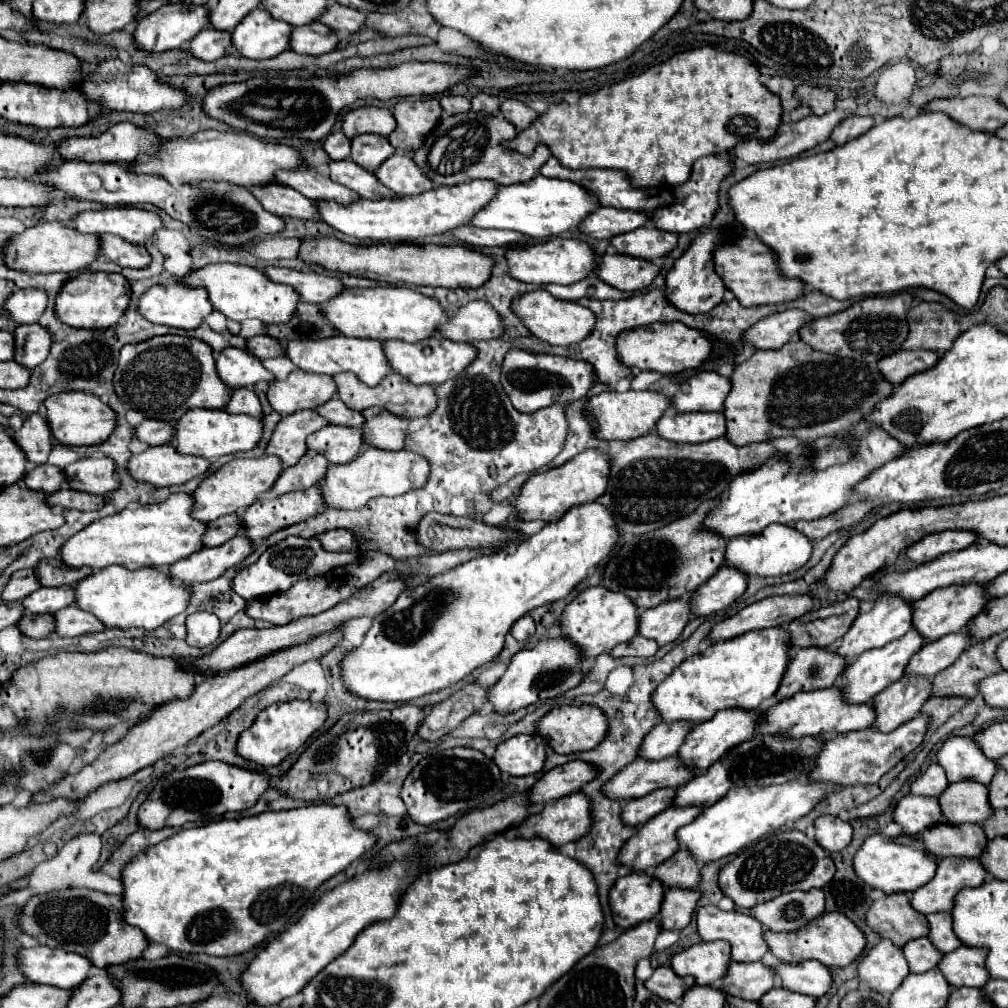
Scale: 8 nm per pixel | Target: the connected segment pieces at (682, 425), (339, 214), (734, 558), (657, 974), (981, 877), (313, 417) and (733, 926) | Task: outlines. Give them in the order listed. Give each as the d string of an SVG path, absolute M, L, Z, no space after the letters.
M668 412L658 420L656 432L680 444L708 442L726 434L726 418L722 412Z
M472 180L458 186L440 186L436 190L428 190L420 196L402 196L400 200L364 200L350 206L342 206L336 202L318 202L320 218L330 224L332 228L340 230L342 234L354 236L354 238L370 238L374 242L388 240L388 242L408 242L418 240L424 236L436 236L444 234L448 230L454 230L458 226L468 226L472 216L480 212L500 188L498 182L488 180Z
M772 524L766 530L762 530L760 534L738 536L738 538L728 540L724 564L742 570L748 576L752 576L752 574L758 574L758 576L784 576L784 574L796 572L798 568L802 568L810 560L812 544L814 542L810 538L804 538L804 534L796 532L794 526Z
M658 966L654 970L654 974L644 982L644 986L660 996L662 1000L678 1000L682 998L682 994L694 986L694 978L692 976L686 976L686 978L680 978L678 974L674 974L674 970L670 966Z
M944 858L938 862L934 878L910 896L910 904L920 914L950 912L954 896L962 888L976 888L986 880L980 860Z
M298 410L294 414L288 414L278 422L268 442L266 454L278 456L284 466L294 466L308 450L306 438L326 424L326 418L316 410Z
M702 906L696 914L698 934L706 942L726 940L732 948L732 962L756 962L768 946L762 940L762 924L742 912L722 912L716 906Z

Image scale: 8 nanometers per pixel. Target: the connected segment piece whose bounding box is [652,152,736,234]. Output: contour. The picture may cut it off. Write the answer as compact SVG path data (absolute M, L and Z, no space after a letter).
M716 154L716 156L704 156L698 162L694 162L690 178L686 184L680 184L674 188L674 204L668 208L660 208L652 212L652 224L660 230L666 232L676 232L676 234L686 234L686 232L696 232L702 226L708 226L712 222L712 214L716 214L718 204L718 188L720 182L730 176L736 168L736 160L732 154Z

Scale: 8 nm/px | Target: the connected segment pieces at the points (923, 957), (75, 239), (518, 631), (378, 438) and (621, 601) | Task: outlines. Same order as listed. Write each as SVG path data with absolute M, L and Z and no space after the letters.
M916 938L912 942L908 942L904 948L902 948L906 960L908 960L908 966L910 966L910 972L926 972L930 968L936 968L938 960L942 958L942 954L932 946L932 942L928 938Z
M46 222L32 228L26 228L22 234L14 236L6 248L6 264L14 270L24 270L32 274L48 274L48 272L78 272L88 268L100 254L100 236L96 234L80 234L70 226L60 222Z
M526 614L526 616L522 616L520 620L514 622L514 626L512 626L510 632L512 632L512 636L514 636L516 640L528 640L530 636L534 636L534 632L536 632L536 624L534 624L532 616Z
M368 408L362 414L366 418L362 430L368 444L384 450L404 448L410 418L396 418L396 414L388 414L388 410L380 408Z
M594 586L580 592L564 608L560 626L562 634L580 646L584 658L594 658L620 642L630 642L638 634L638 618L640 612L636 610L636 606L632 606L632 598L628 598L626 594L616 594L614 590L604 590L604 586Z

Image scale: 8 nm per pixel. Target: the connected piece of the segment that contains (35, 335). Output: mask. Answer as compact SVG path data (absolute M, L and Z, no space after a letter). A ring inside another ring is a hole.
M24 324L14 330L16 338L16 356L14 360L26 368L36 368L44 358L48 358L48 350L52 346L52 334L38 324ZM18 328L22 328L22 340L18 336Z

